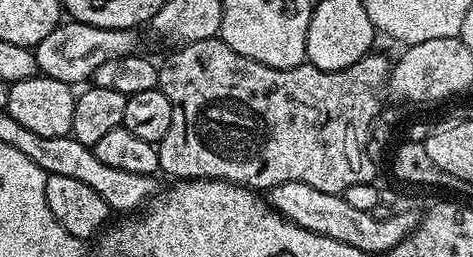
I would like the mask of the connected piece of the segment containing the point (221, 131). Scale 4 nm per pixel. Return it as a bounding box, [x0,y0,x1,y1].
[159,39,390,195]

